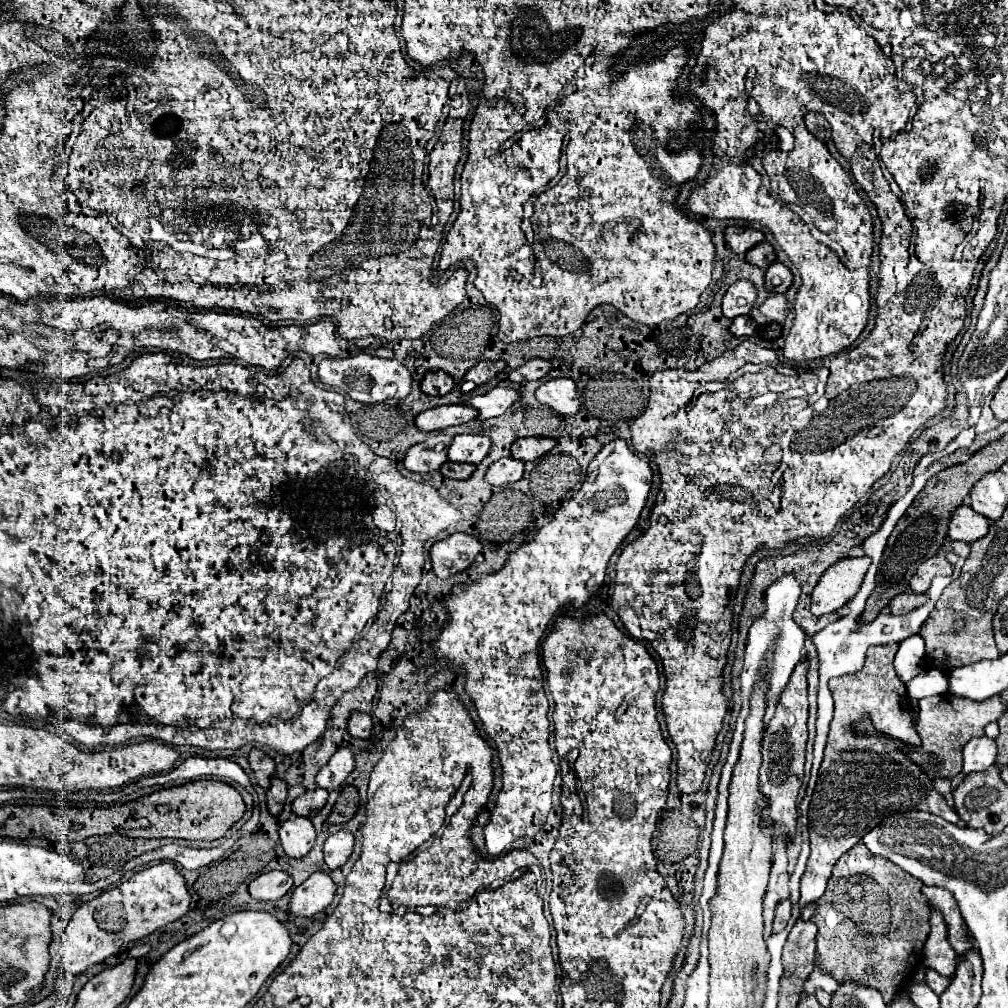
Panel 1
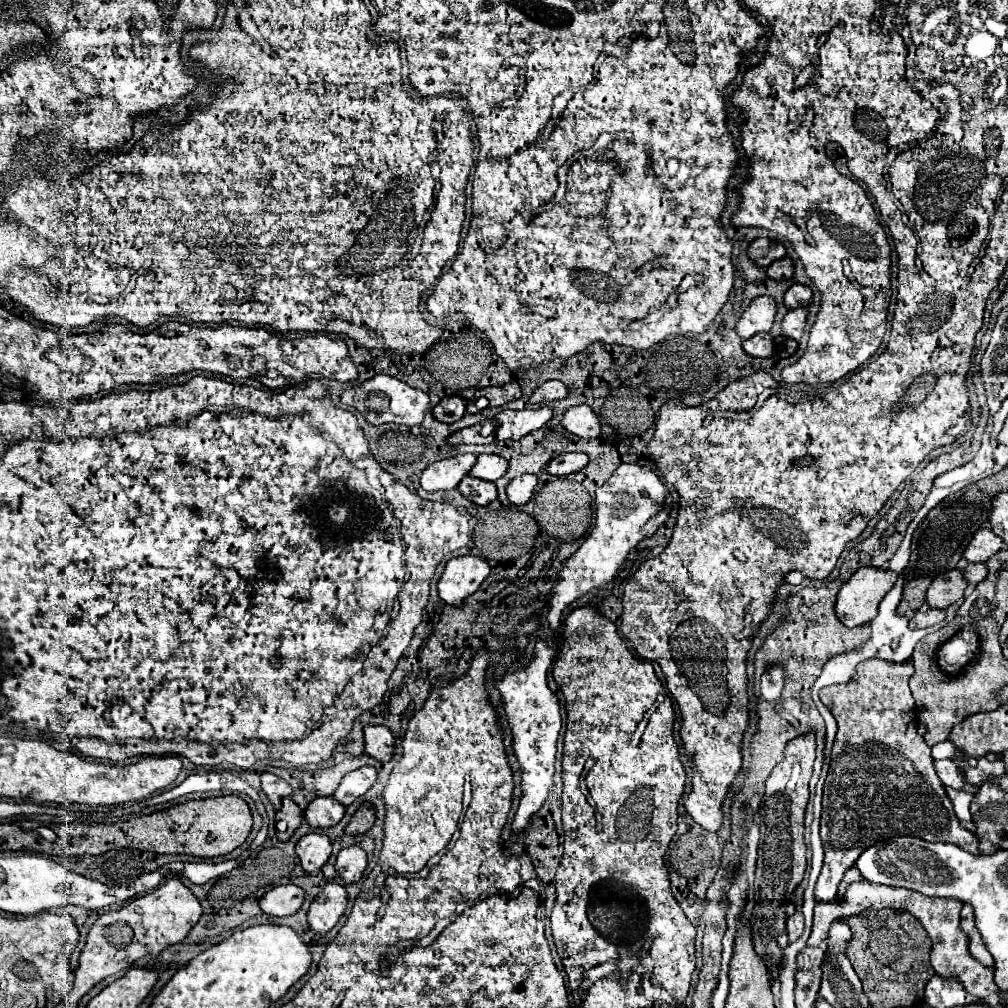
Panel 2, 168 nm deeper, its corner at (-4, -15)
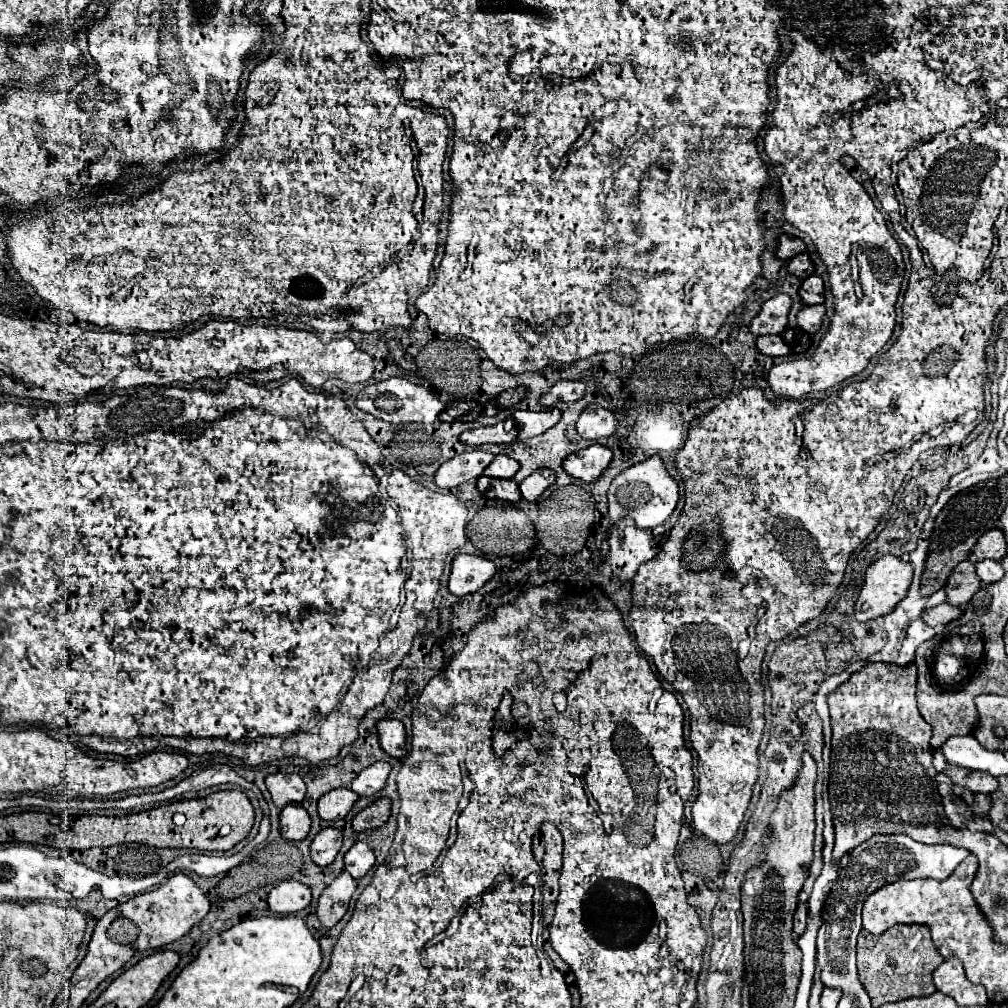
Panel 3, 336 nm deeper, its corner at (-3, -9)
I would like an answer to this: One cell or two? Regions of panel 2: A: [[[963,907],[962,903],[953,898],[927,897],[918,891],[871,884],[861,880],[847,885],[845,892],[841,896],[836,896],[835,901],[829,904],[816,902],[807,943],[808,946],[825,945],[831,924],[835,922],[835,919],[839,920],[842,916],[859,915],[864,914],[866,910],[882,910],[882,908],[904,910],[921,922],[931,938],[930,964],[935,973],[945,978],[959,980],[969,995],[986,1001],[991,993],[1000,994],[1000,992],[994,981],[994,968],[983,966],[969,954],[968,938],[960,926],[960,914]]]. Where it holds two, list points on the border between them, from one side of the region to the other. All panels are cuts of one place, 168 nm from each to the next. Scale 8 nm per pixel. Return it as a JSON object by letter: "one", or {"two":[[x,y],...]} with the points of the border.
{"A":"one"}

